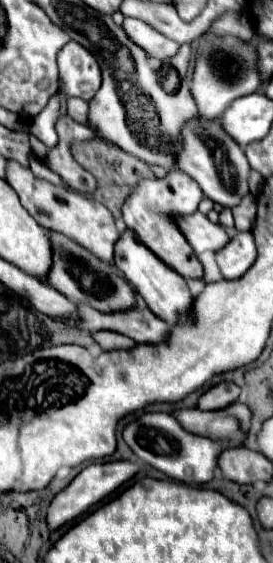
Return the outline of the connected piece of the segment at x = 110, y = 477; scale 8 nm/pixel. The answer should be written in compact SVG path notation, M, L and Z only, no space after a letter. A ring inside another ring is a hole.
M113 461L113 463L93 463L89 467L85 467L67 489L63 489L61 493L57 493L57 497L53 499L49 513L47 513L47 523L49 529L55 531L57 527L61 527L63 523L75 519L77 515L85 513L89 507L93 507L95 503L99 503L101 499L105 499L107 495L111 495L113 491L117 491L123 483L127 483L135 473L141 471L139 463L133 461Z

